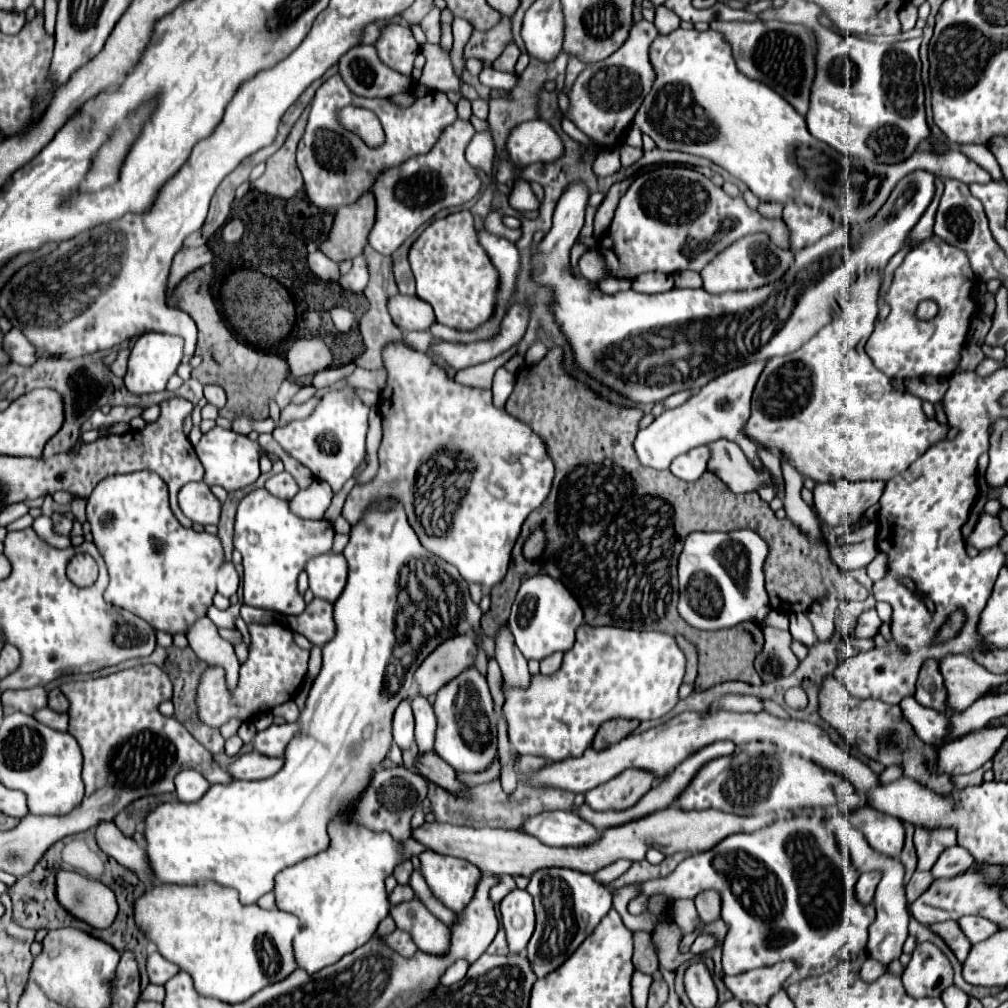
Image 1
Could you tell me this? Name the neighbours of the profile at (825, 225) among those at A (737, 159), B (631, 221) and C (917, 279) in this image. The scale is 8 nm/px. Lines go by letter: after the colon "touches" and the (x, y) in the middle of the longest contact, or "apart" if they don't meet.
A: touches (815, 209)
B: touches (787, 232)
C: apart

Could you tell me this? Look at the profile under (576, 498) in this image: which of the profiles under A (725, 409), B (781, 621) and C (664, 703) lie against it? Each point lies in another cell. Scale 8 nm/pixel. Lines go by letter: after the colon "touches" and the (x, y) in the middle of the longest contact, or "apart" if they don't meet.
A: touches (639, 460)
B: touches (780, 610)
C: touches (629, 628)

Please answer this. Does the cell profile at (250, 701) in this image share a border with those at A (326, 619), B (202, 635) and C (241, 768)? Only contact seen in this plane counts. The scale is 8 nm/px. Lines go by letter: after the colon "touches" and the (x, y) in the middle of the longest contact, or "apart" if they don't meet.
A: touches (288, 626)
B: touches (225, 674)
C: apart

